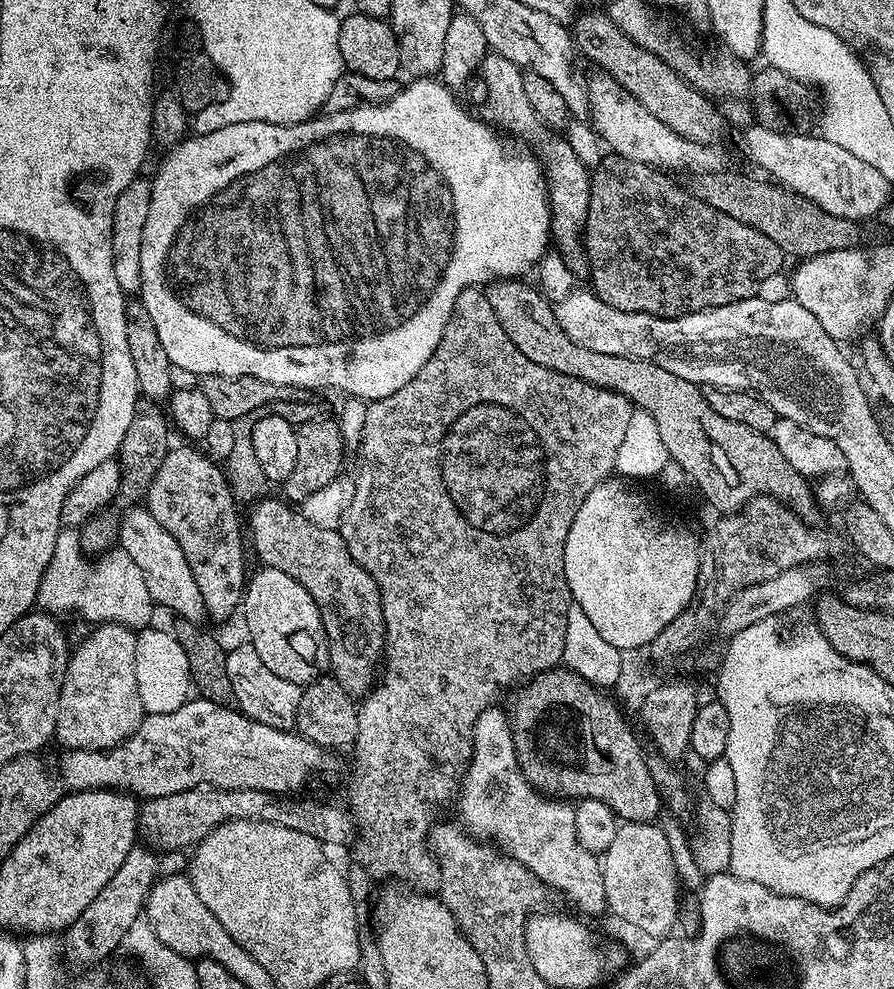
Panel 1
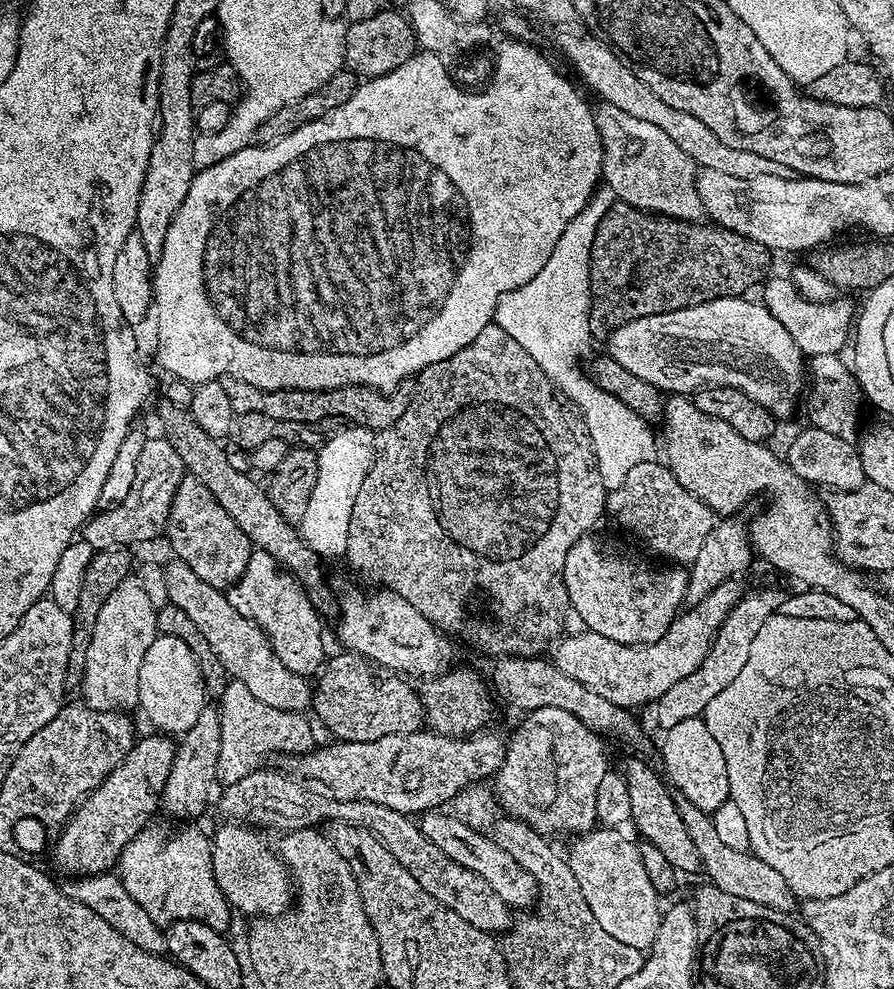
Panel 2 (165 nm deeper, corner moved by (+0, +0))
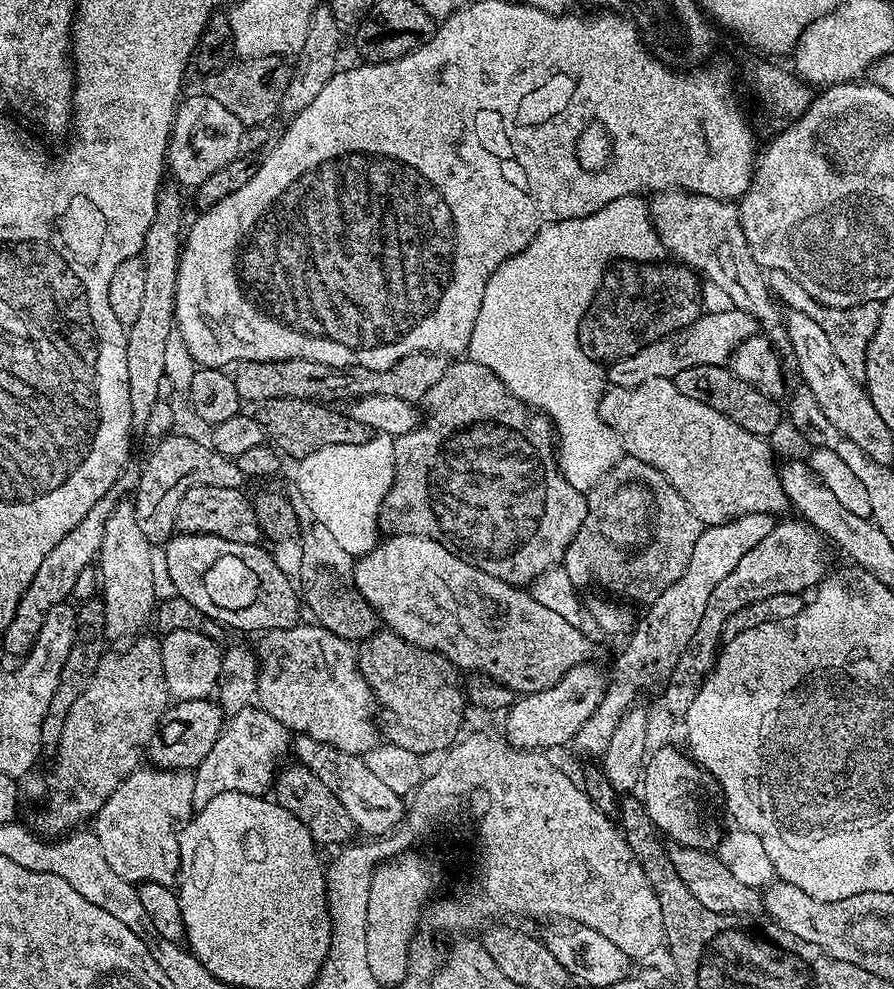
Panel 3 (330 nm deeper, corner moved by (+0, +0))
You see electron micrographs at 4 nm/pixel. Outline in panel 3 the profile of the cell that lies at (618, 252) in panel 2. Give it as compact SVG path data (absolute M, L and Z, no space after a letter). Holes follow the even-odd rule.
M622 260L613 263L604 271L600 288L590 302L578 330L580 349L582 354L586 354L586 358L601 366L607 366L622 358L630 358L630 354L638 354L638 350L642 350L650 342L669 336L672 332L681 332L701 316L702 291L700 292L701 281L697 273L679 262L668 263Z

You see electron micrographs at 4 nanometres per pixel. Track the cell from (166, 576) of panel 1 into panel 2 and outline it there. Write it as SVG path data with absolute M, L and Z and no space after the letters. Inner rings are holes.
M175 558L169 560L169 564L163 565L168 603L180 607L193 620L194 626L198 626L202 638L210 642L210 650L214 650L222 666L226 666L229 677L242 682L254 698L268 706L287 712L304 712L312 703L313 685L278 662L278 654L274 654L264 631L250 618L238 614L221 589L210 586L210 582L202 582L186 562Z

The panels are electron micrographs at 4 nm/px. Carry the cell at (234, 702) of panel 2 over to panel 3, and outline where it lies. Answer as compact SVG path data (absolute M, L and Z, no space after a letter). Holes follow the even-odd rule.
M259 706L238 710L238 714L227 717L218 742L214 742L214 750L210 750L194 769L193 809L202 809L210 798L218 798L218 794L227 792L264 796L267 788L269 791L273 787L277 771L285 759L283 756L289 752L290 733L285 724Z

